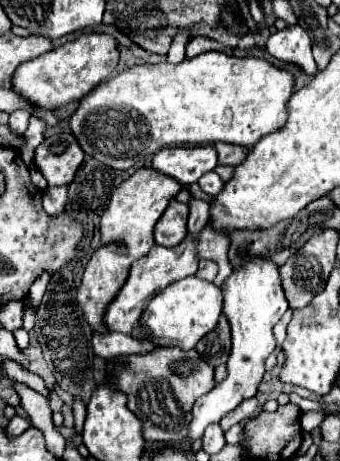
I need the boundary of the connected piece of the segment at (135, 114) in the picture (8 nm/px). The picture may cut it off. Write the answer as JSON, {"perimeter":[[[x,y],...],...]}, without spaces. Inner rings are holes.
{"perimeter":[[[203,53],[193,59],[185,59],[179,65],[135,65],[119,71],[115,77],[99,83],[81,101],[77,111],[69,119],[71,133],[79,141],[85,155],[105,163],[107,167],[129,169],[137,165],[137,157],[155,155],[163,147],[175,145],[209,145],[217,141],[235,145],[255,145],[263,135],[283,127],[289,95],[293,93],[293,75],[277,69],[265,59],[235,57],[225,53]]]}

